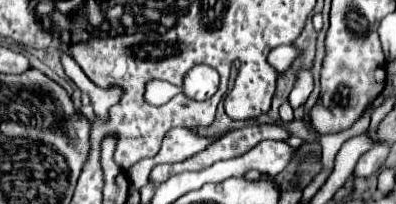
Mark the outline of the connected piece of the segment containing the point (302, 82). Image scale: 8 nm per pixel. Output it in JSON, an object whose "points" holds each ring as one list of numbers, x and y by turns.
{"points":[[301,68,301,70,297,70,295,86,293,86,291,94,289,94,291,106,293,106,293,108,303,106,311,92,313,92,313,74,311,74,311,68]]}

